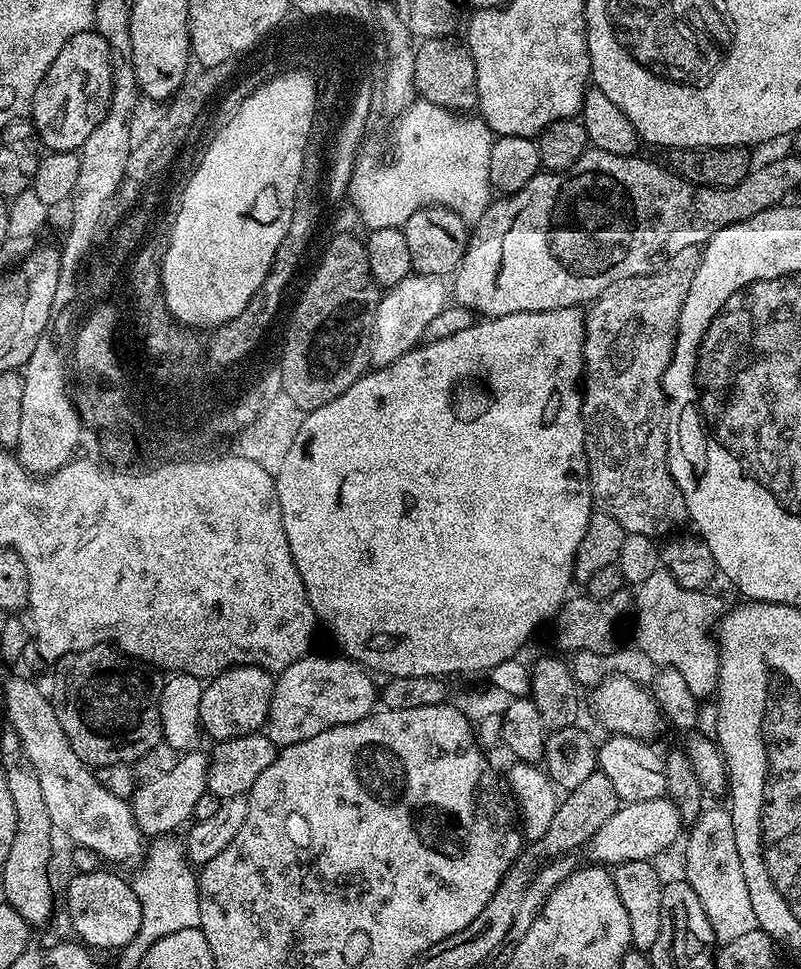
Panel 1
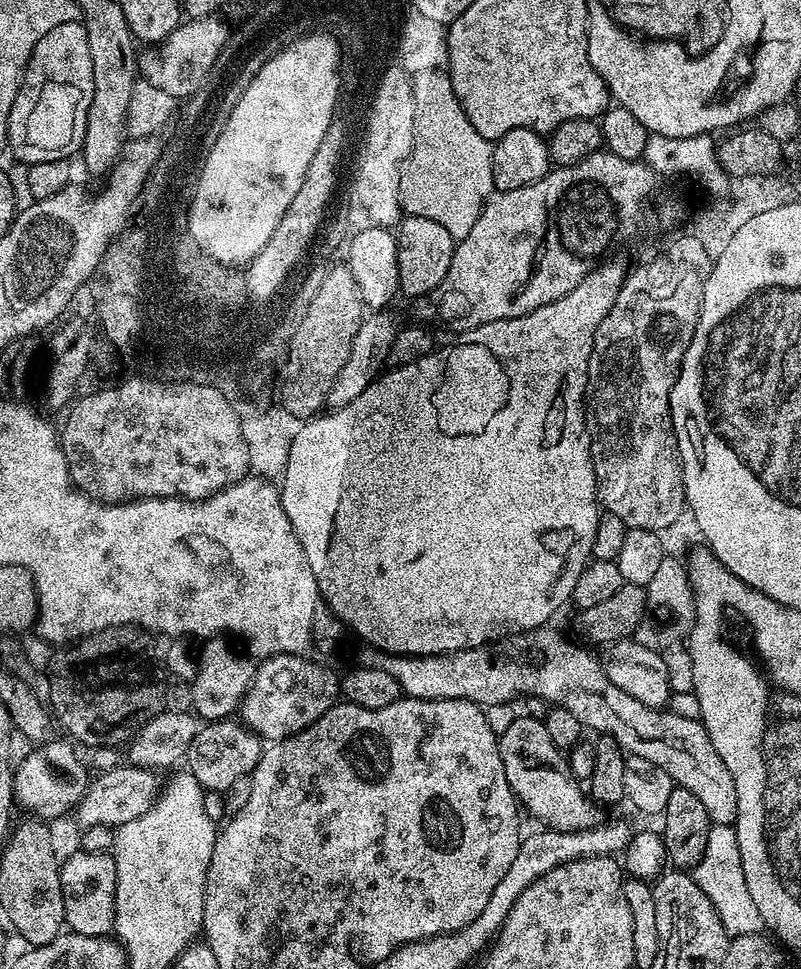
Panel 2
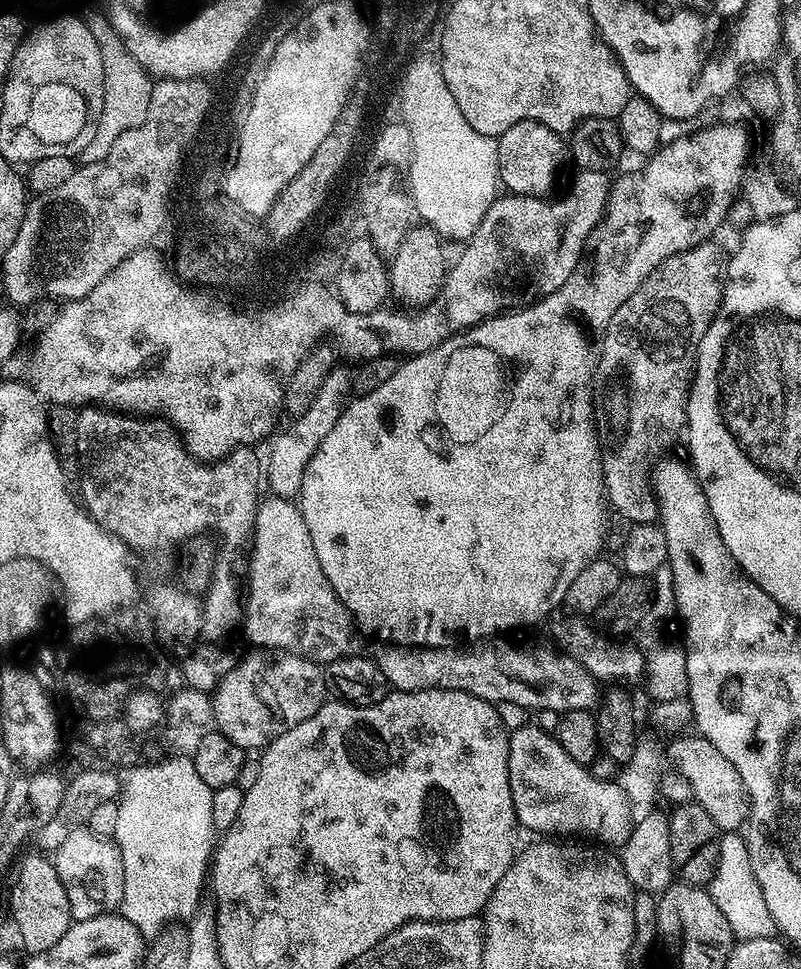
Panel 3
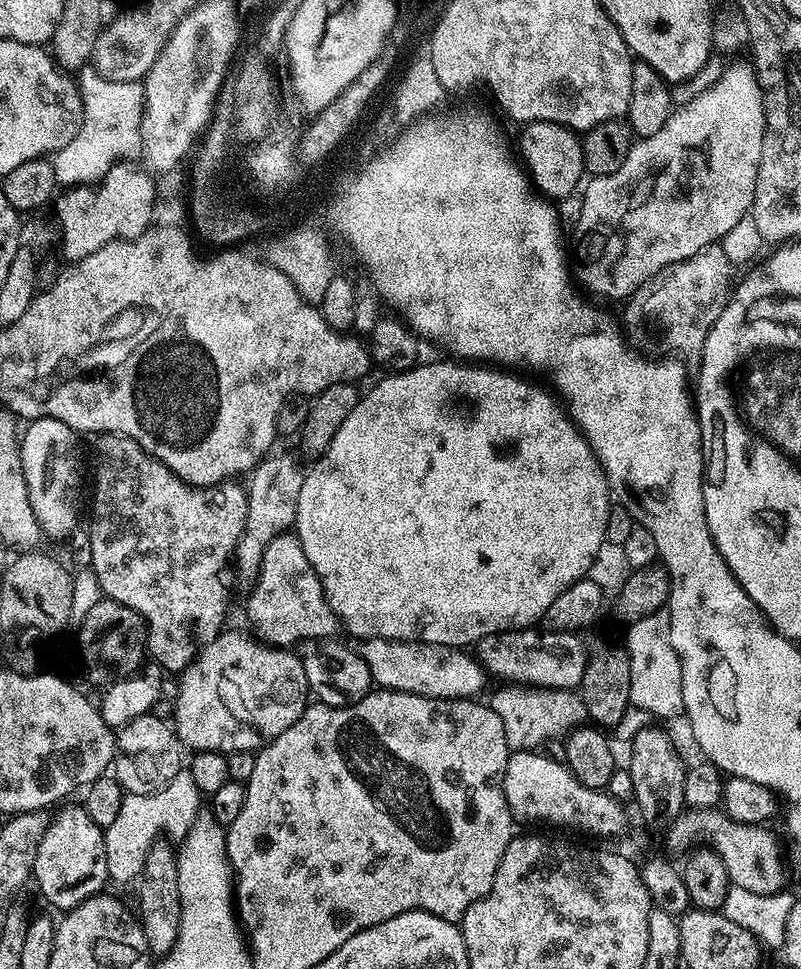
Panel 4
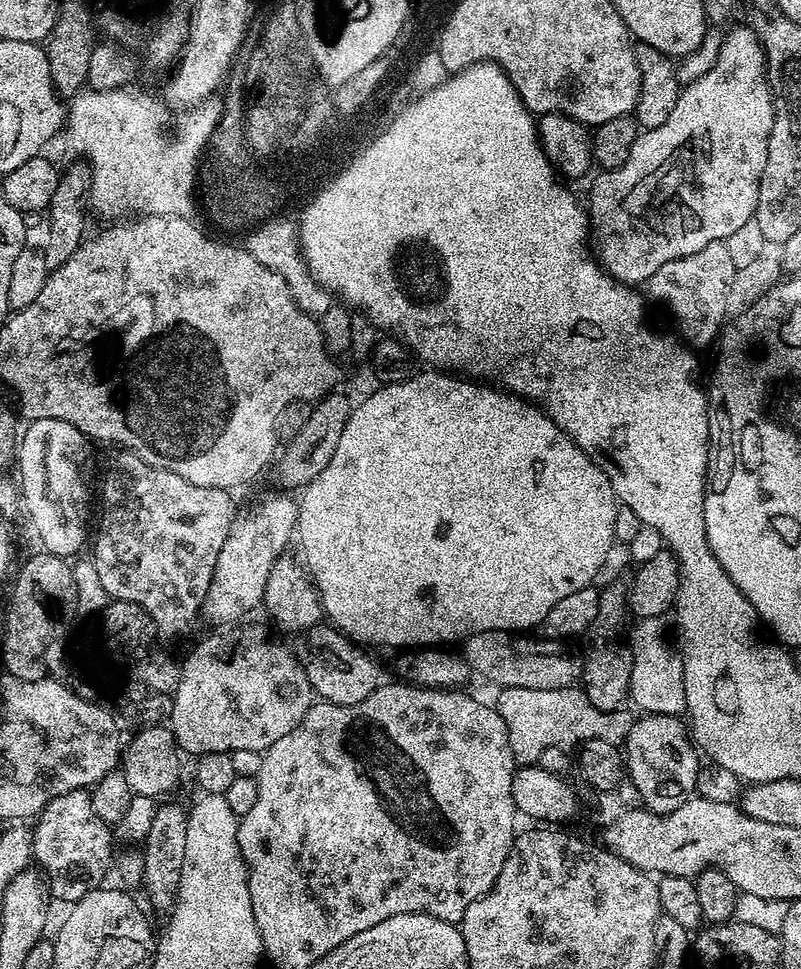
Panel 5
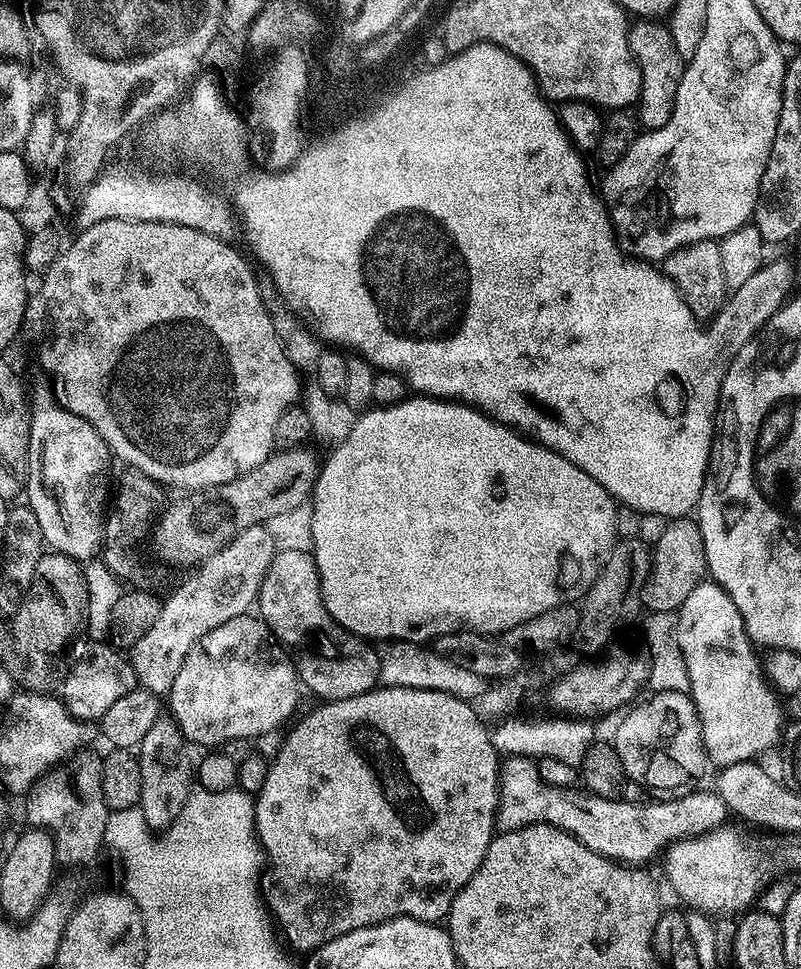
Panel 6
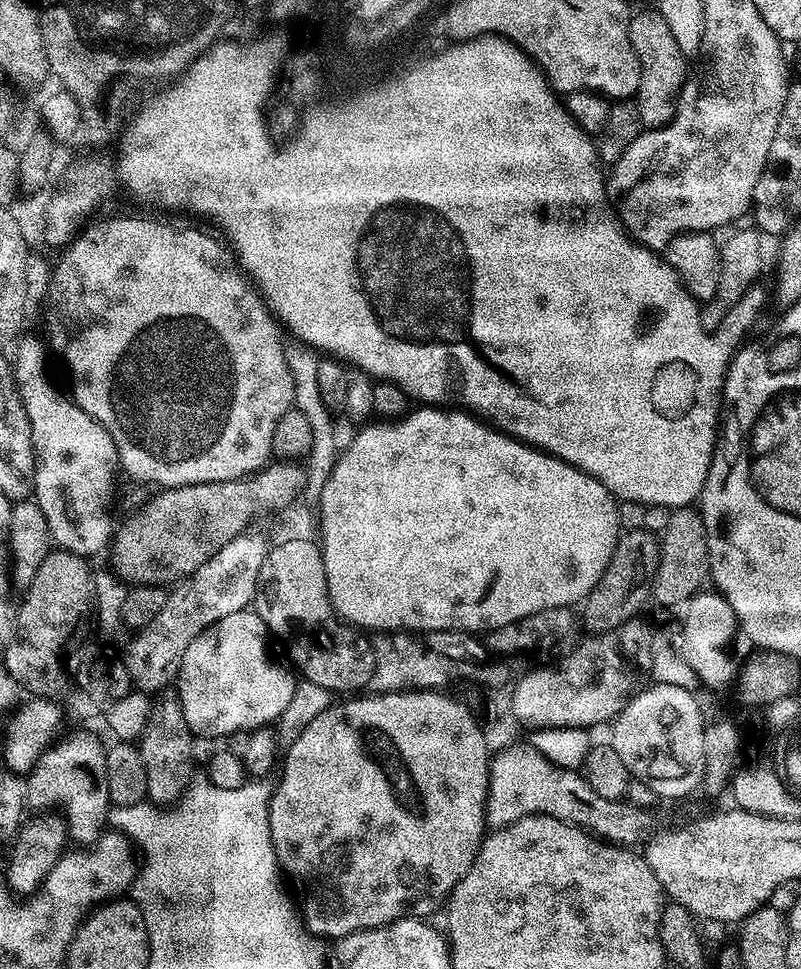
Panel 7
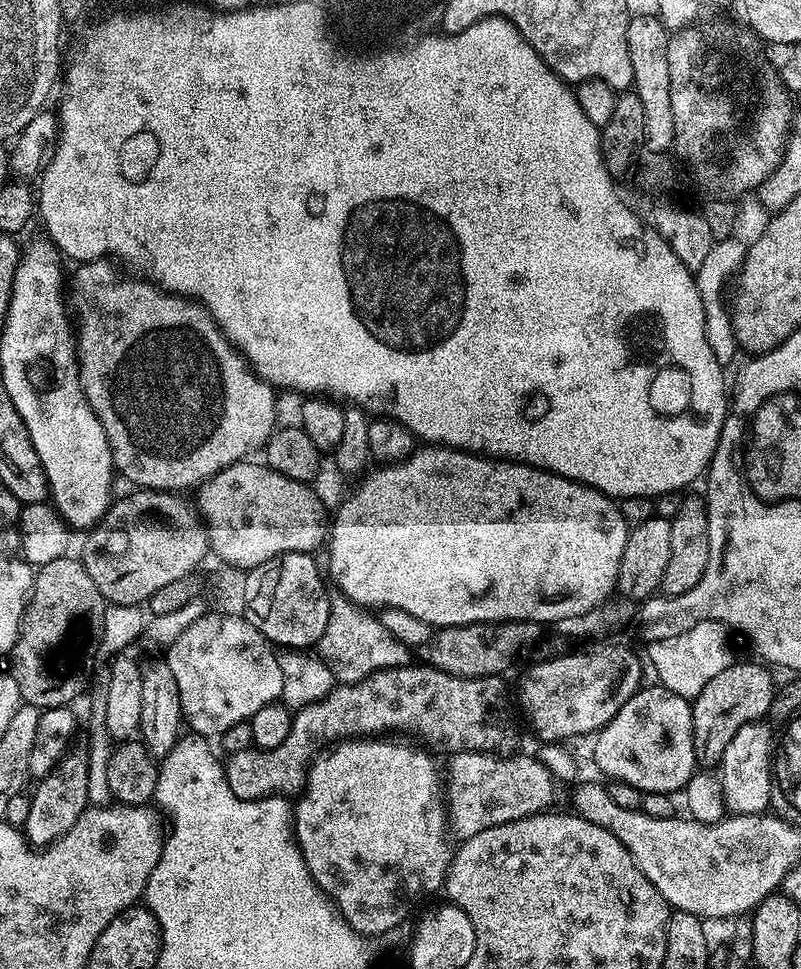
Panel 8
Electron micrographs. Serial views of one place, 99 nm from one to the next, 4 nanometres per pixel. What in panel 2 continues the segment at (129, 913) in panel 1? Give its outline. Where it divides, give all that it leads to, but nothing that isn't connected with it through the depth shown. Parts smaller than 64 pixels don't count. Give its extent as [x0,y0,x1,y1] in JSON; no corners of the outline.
[60,851,115,936]

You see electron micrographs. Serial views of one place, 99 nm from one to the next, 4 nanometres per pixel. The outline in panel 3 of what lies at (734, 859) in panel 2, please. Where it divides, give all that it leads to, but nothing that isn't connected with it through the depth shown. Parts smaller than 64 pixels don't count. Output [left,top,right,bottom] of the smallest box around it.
[706,834,777,941]

